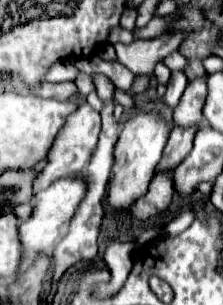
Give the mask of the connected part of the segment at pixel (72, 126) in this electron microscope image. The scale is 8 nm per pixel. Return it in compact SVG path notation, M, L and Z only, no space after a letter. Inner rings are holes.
M82 102L76 112L72 112L64 124L64 128L60 130L60 136L54 140L50 152L48 152L48 164L40 170L40 176L36 178L34 184L34 192L40 192L40 188L44 188L44 184L52 184L52 180L60 178L60 176L68 176L72 172L82 172L86 170L96 144L98 144L98 134L100 134L100 114L96 110L92 110L88 106L88 102Z

